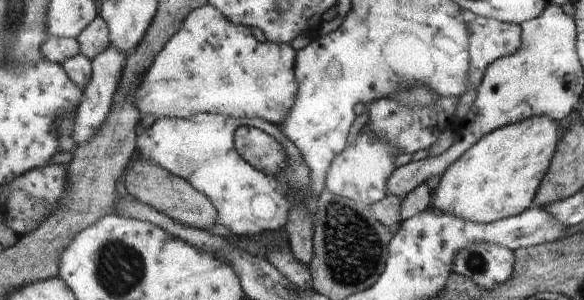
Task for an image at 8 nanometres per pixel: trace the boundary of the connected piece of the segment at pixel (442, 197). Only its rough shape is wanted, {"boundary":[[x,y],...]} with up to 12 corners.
{"boundary":[[530,117],[482,137],[432,205],[482,224],[537,207],[562,137]]}

